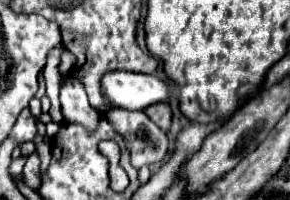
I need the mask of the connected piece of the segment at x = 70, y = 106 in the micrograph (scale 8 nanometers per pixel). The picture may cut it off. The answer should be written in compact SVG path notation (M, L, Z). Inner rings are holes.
M64 75L64 83L60 87L60 103L62 103L62 113L66 121L82 123L90 127L90 131L98 125L98 119L102 113L92 111L86 89L80 79L72 75Z

